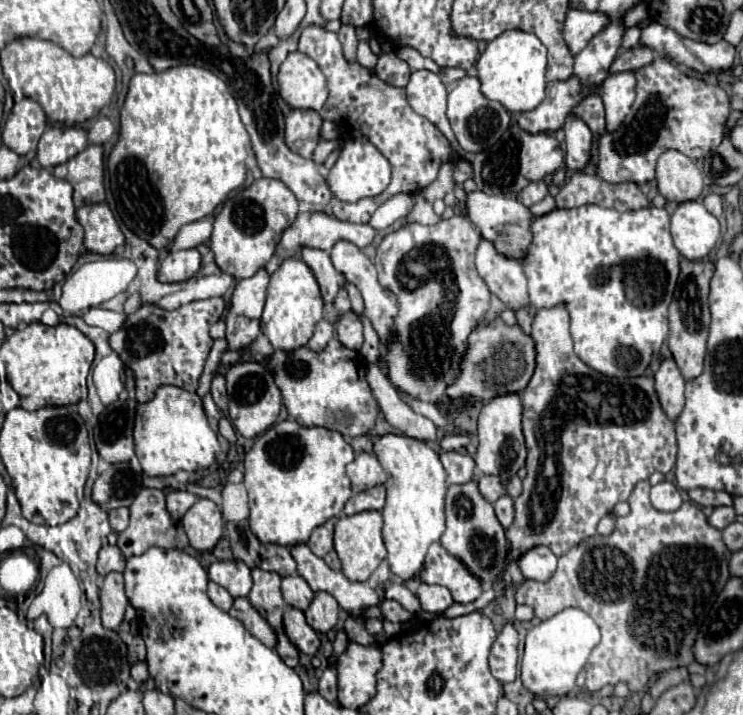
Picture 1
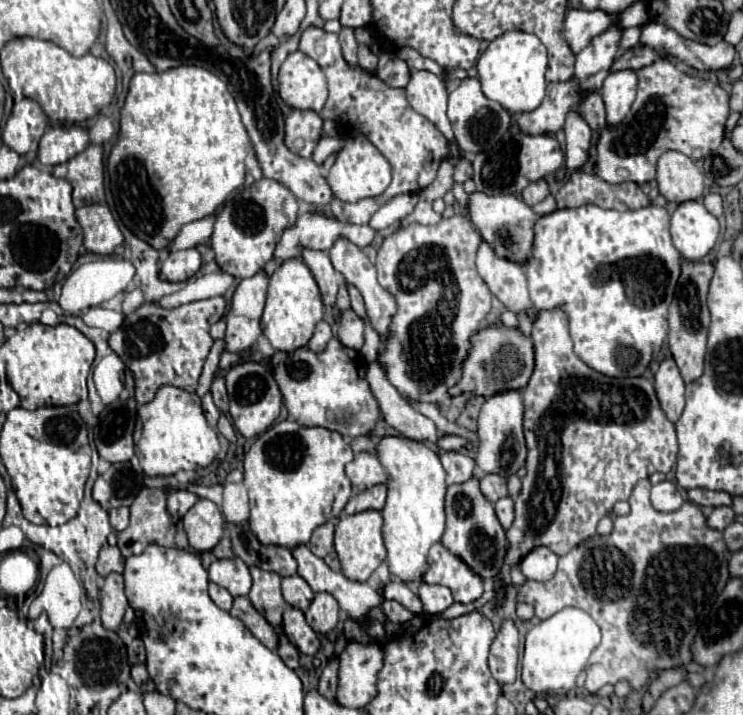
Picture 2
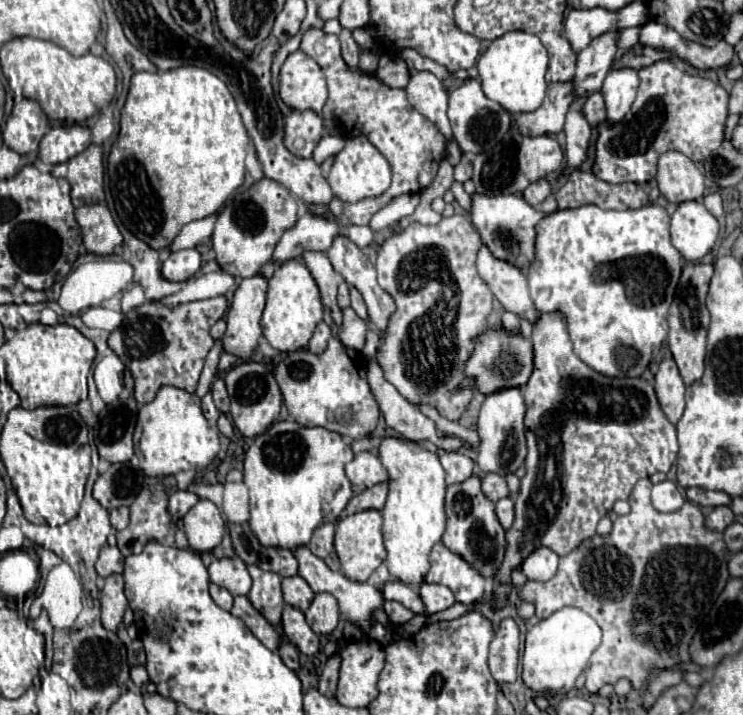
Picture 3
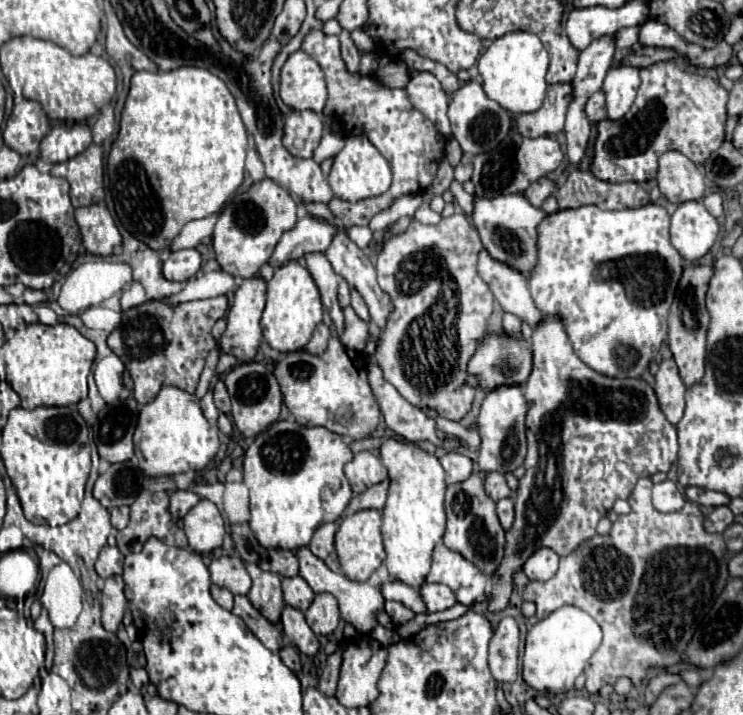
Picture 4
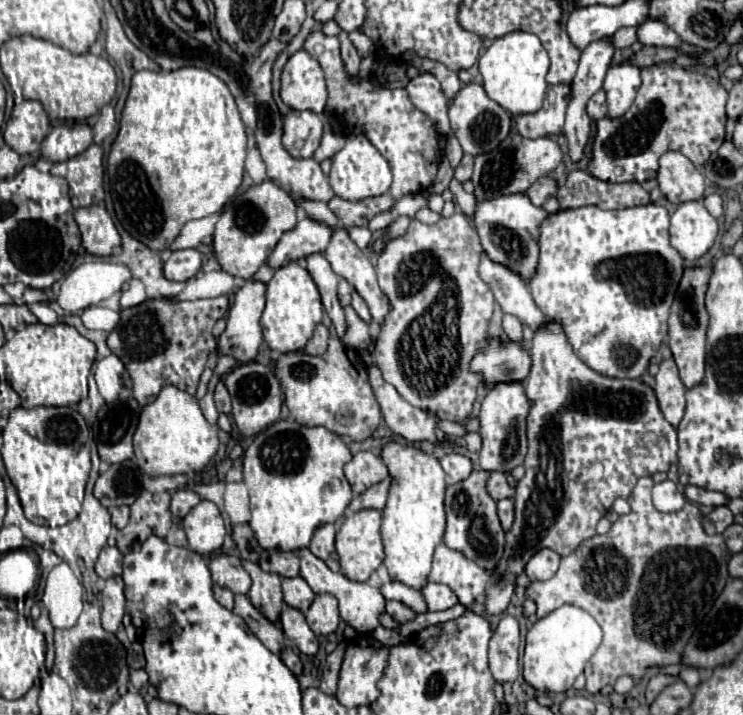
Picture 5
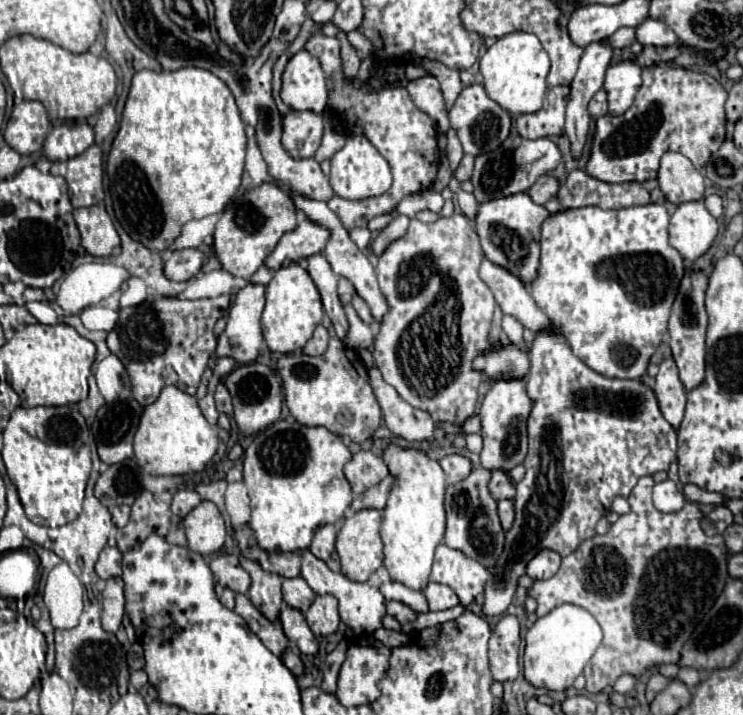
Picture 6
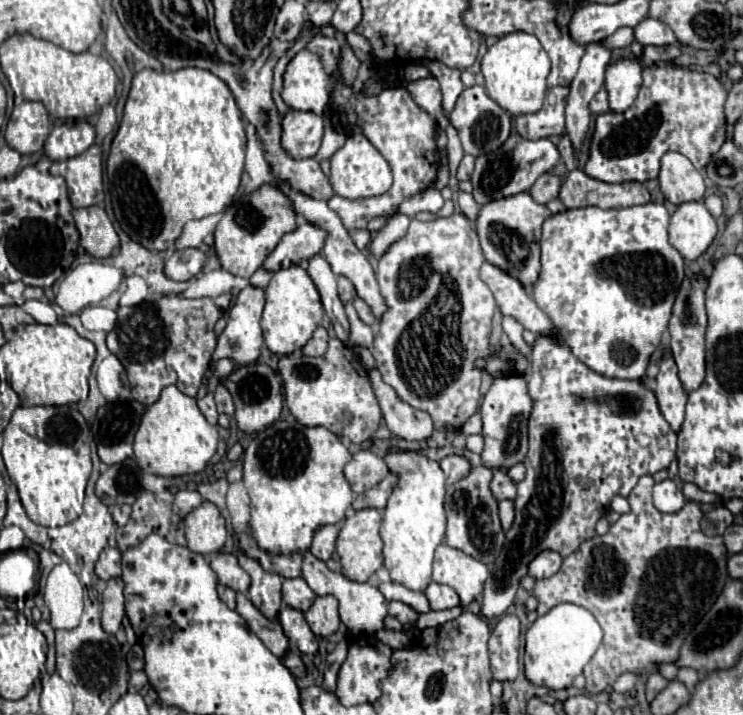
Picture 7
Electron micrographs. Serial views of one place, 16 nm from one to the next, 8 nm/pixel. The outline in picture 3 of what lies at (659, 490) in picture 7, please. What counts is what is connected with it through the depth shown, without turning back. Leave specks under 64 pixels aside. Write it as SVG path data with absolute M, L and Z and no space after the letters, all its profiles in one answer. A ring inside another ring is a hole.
M670 480L654 484L652 488L652 504L660 512L676 512L684 504L684 496L680 494L678 486Z

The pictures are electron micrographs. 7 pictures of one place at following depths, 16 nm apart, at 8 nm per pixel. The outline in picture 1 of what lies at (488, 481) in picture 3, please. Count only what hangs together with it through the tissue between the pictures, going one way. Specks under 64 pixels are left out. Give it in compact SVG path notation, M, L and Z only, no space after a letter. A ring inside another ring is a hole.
M480 476L478 486L480 486L482 496L488 502L496 502L498 498L502 498L502 496L508 494L508 490L506 490L506 486L504 486L504 482L502 482L500 476Z

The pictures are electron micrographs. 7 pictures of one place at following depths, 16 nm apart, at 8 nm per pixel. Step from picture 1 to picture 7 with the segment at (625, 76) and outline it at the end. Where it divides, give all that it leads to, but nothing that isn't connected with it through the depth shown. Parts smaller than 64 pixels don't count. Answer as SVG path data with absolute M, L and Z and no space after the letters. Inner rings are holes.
M622 56L606 68L606 90L610 96L610 110L612 112L624 112L626 108L630 108L638 96L640 86L642 86L642 64L638 58Z

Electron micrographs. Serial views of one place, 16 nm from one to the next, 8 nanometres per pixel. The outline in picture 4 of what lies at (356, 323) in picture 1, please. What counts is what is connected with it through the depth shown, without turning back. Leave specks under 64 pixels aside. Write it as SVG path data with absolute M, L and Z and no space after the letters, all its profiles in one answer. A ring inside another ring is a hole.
M352 306L344 310L344 318L346 318L346 328L344 334L340 336L342 344L354 350L364 350L364 344L368 344L368 336L370 336L368 324L356 316Z

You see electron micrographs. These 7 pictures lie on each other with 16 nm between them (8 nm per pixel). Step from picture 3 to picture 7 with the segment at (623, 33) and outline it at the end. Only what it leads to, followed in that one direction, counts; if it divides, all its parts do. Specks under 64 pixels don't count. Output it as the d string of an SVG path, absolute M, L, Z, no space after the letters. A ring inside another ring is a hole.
M630 27L618 28L612 36L608 36L606 40L602 40L600 44L614 50L614 48L622 48L622 46L630 46L630 42L634 40L634 32Z

